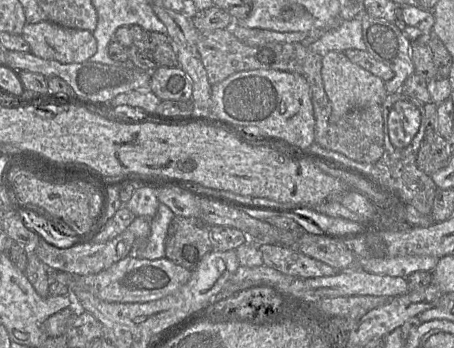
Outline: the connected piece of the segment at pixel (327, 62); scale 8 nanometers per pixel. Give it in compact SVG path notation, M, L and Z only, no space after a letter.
M329 51L322 56L321 76L325 93L332 105L330 123L338 122L344 115L354 109L381 105L388 95L385 81L371 74L359 65L351 62L343 52Z

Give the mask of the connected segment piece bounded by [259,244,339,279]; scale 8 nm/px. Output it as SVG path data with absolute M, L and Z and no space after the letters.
M259 245L264 265L295 278L334 276L339 271L323 262L308 257L295 248L283 245Z

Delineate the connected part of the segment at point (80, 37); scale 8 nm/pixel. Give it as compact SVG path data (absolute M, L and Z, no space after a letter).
M49 21L26 23L21 35L35 56L61 63L81 63L97 51L93 32Z

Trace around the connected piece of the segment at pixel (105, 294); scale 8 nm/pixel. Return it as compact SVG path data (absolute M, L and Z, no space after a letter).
M127 256L97 274L83 276L85 285L94 295L107 302L142 303L161 299L174 293L191 278L192 271L166 257L149 260Z

